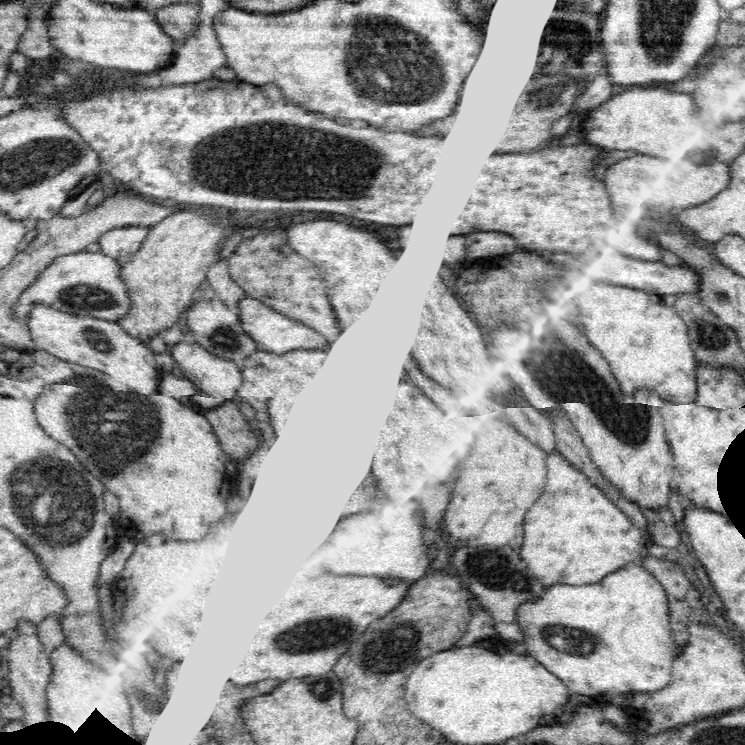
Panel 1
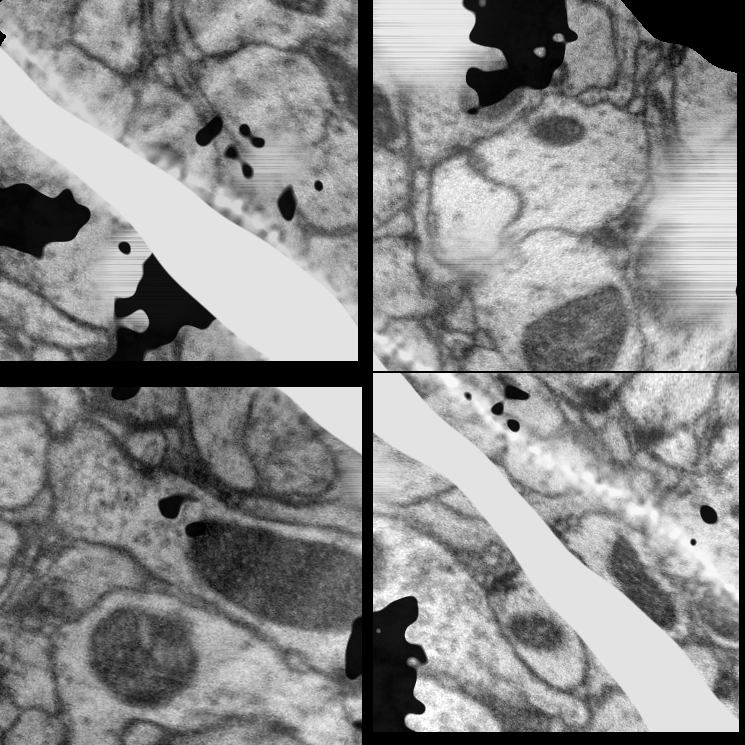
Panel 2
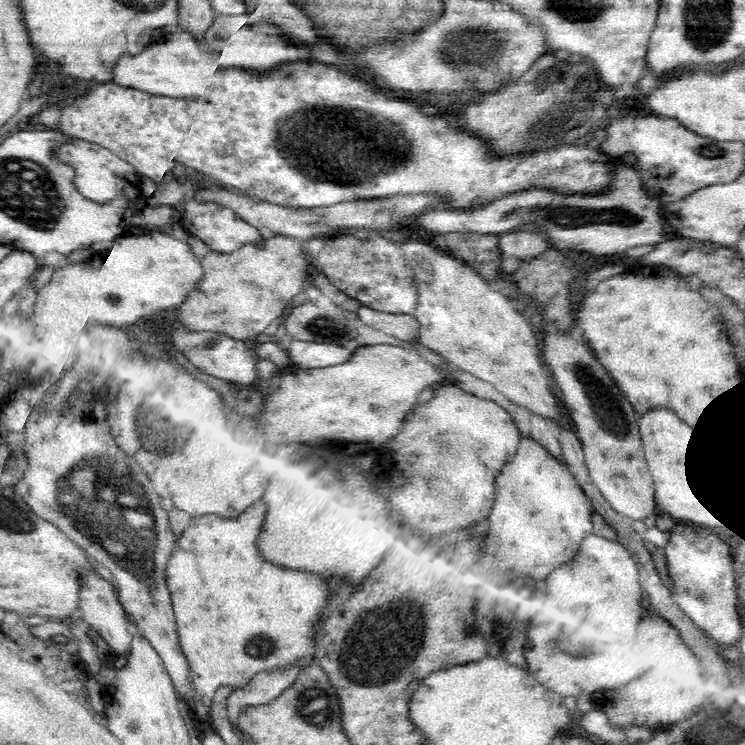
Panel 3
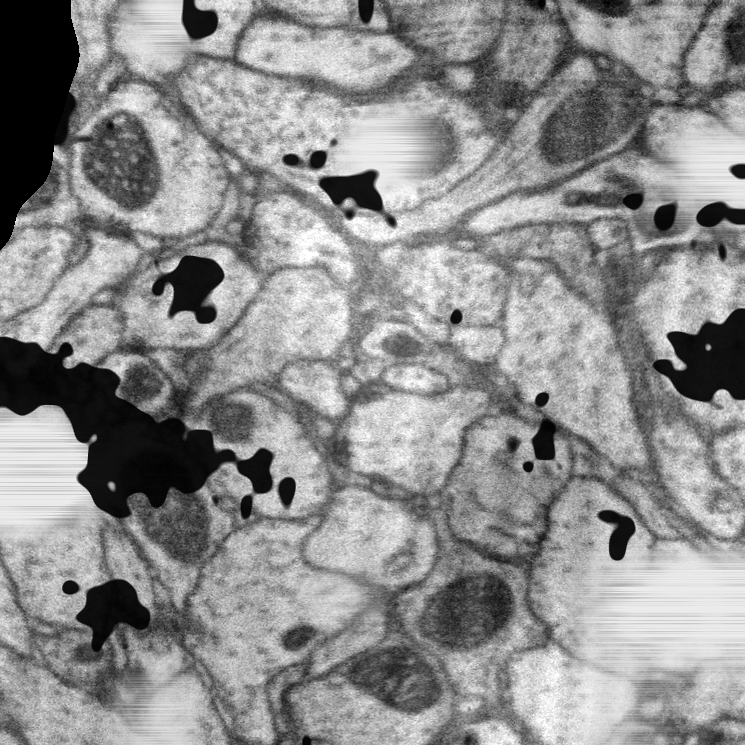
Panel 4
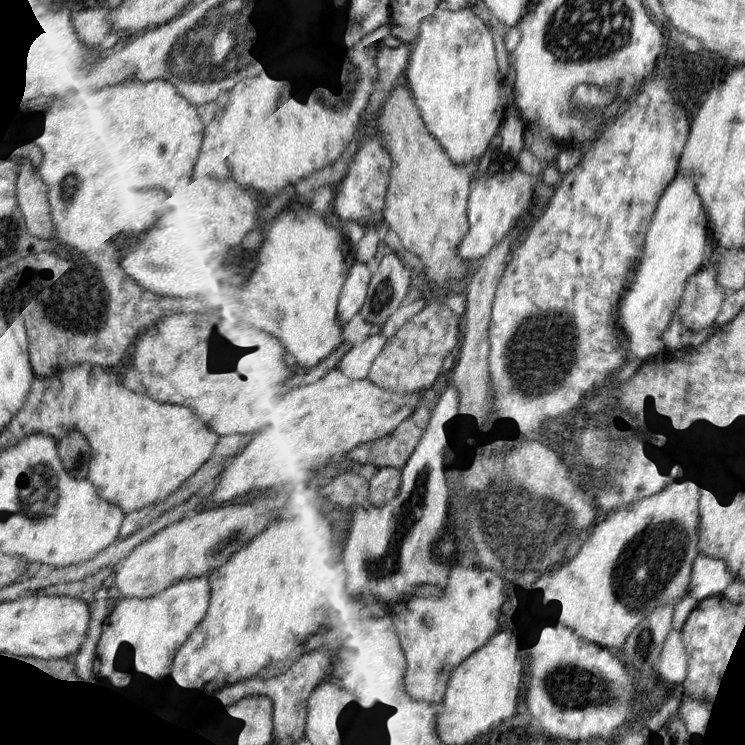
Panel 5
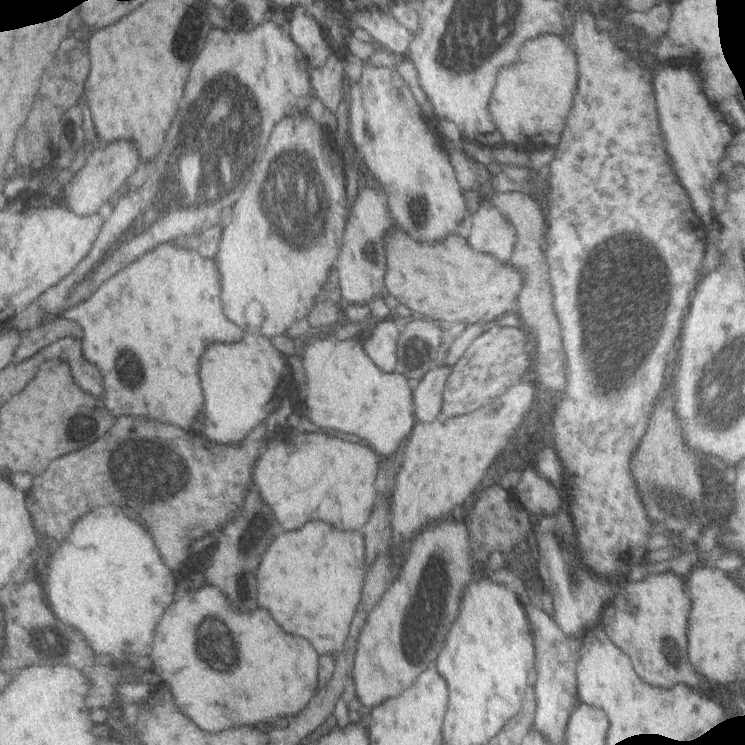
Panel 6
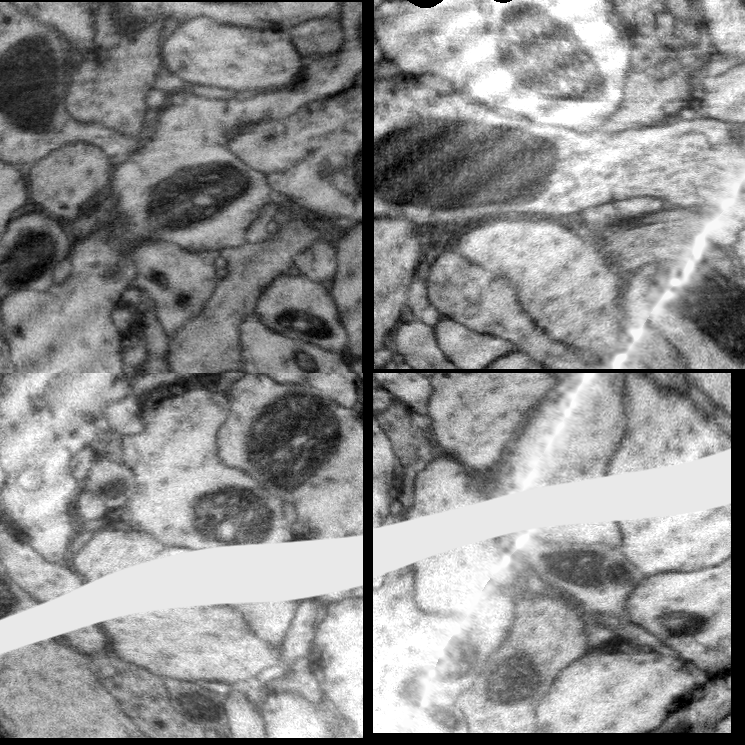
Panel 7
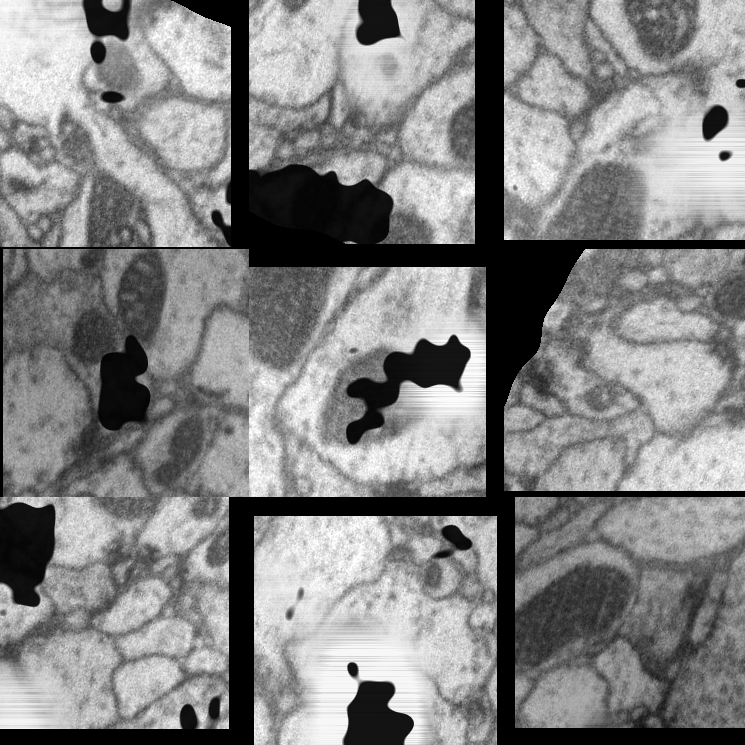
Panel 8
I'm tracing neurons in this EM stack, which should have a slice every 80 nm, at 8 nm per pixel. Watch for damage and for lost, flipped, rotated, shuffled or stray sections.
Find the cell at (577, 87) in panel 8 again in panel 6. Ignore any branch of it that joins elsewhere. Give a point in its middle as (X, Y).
(492, 235)

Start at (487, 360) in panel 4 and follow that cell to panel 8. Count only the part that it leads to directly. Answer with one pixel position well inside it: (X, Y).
(137, 684)

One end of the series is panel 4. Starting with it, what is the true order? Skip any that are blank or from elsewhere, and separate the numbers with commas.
4, 5, 3, 6, 2, 1, 7, 8

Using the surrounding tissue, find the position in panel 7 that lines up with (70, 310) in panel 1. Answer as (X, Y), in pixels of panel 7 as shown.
(285, 338)

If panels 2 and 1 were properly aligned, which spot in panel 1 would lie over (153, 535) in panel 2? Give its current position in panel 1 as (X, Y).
(416, 166)

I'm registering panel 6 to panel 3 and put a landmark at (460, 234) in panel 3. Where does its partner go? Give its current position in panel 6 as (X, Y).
(532, 434)

